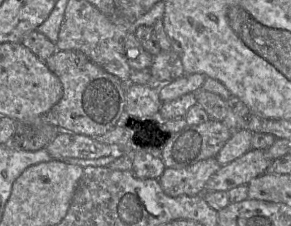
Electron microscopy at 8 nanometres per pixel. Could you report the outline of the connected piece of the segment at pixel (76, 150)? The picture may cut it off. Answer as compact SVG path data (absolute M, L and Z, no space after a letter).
M60 132L48 142L45 149L53 159L96 159L110 156L118 150L118 146L100 143L94 137L84 134Z

